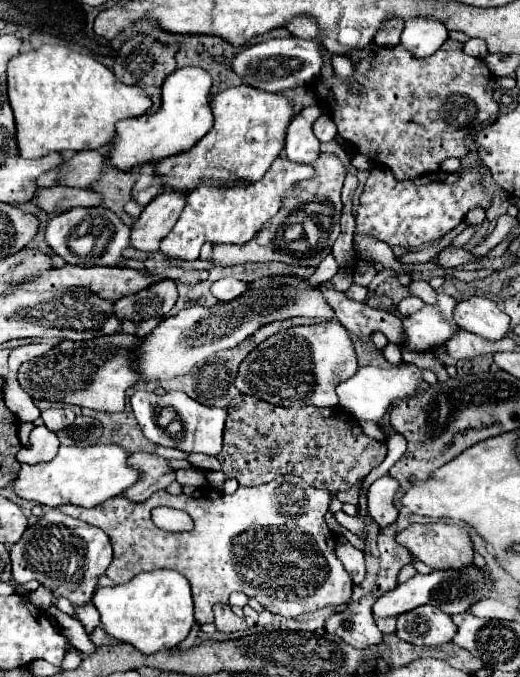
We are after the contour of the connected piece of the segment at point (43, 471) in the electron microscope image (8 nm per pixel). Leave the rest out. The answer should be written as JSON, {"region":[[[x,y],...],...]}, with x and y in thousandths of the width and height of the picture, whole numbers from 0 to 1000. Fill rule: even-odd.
{"region":[[[183,656],[183,659],[117,659],[110,674],[83,685],[44,685],[25,721],[29,727],[48,736],[90,747],[121,747],[121,744],[148,744],[160,750],[179,750],[198,744],[202,739],[240,727],[256,718],[275,697],[248,688],[248,668],[229,656]]]}

